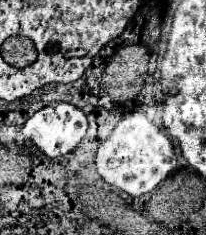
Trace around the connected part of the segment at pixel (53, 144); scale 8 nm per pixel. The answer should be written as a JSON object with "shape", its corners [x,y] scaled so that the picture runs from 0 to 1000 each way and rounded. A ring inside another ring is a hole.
{"shape":[[[277,438],[160,481],[102,549],[102,574],[160,600],[228,668],[296,668],[354,643],[413,583],[422,498],[335,438]]]}

